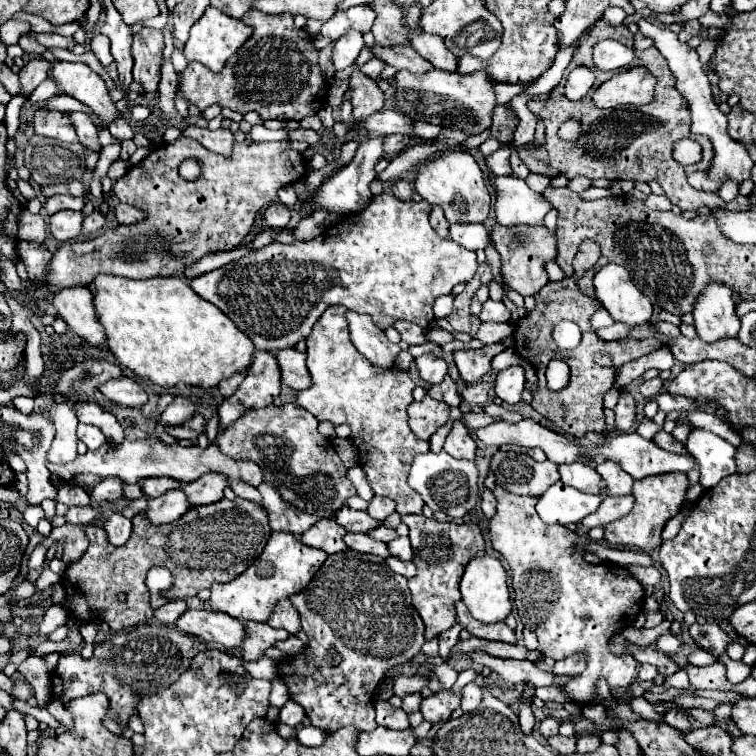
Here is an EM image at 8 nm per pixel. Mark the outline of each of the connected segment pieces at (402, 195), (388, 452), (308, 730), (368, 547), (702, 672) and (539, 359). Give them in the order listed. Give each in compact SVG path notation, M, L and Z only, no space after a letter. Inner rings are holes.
M398 179L396 183L392 183L392 193L400 201L412 201L412 183L408 179Z
M342 305L328 307L316 321L310 337L306 337L312 385L304 391L296 391L296 405L310 411L318 421L350 425L350 441L358 449L360 467L364 469L374 495L394 499L398 513L422 513L422 497L406 483L412 459L430 449L428 441L418 439L408 427L406 409L414 401L412 389L416 383L408 373L370 365L370 361L366 361L352 345L344 313L346 309Z
M310 725L310 727L302 727L302 729L298 731L298 735L296 735L296 739L298 739L302 745L308 745L308 747L322 745L324 737L326 737L326 733L324 733L322 729L314 727L314 725Z
M348 533L346 535L346 545L354 551L360 551L360 553L374 553L374 555L380 555L384 559L390 557L390 553L386 549L386 543L374 541L366 533Z
M716 661L714 665L708 665L708 667L688 665L686 671L690 675L690 683L696 689L720 689L720 691L734 689L734 685L726 679L726 667L720 661Z
M586 239L574 257L574 277L570 277L570 279L566 277L560 283L548 283L546 287L542 287L540 293L534 295L538 301L536 309L518 321L518 327L514 333L516 351L528 363L534 365L536 375L538 375L538 393L532 399L532 407L572 437L584 437L590 431L598 431L598 433L604 431L606 425L604 425L602 399L612 389L616 371L624 363L634 361L638 357L648 355L662 347L662 341L654 339L654 337L602 341L594 333L594 329L590 327L590 317L600 309L600 305L596 299L582 295L582 291L578 289L578 279L582 279L584 273L596 265L598 257L600 257L598 243ZM596 353L608 355L612 359L612 367L598 365L594 359ZM552 359L560 359L570 367L570 383L560 391L550 391L546 387L544 371L546 371L548 361L552 361ZM564 405L568 407L568 411L564 411Z

